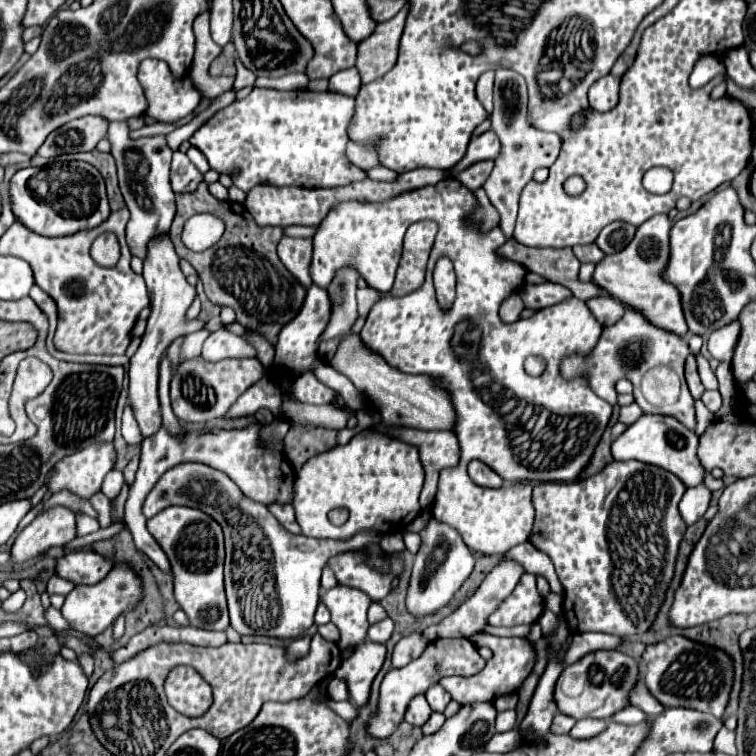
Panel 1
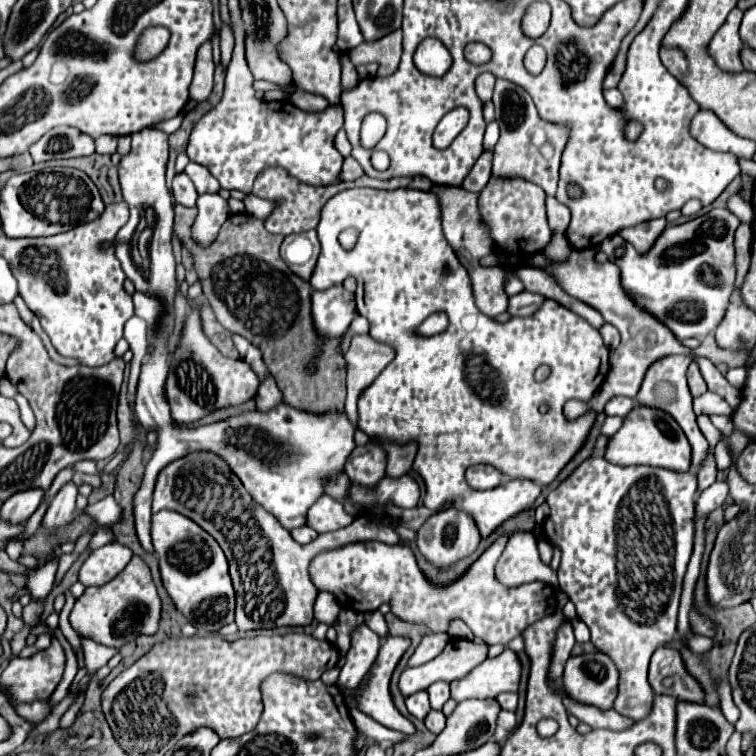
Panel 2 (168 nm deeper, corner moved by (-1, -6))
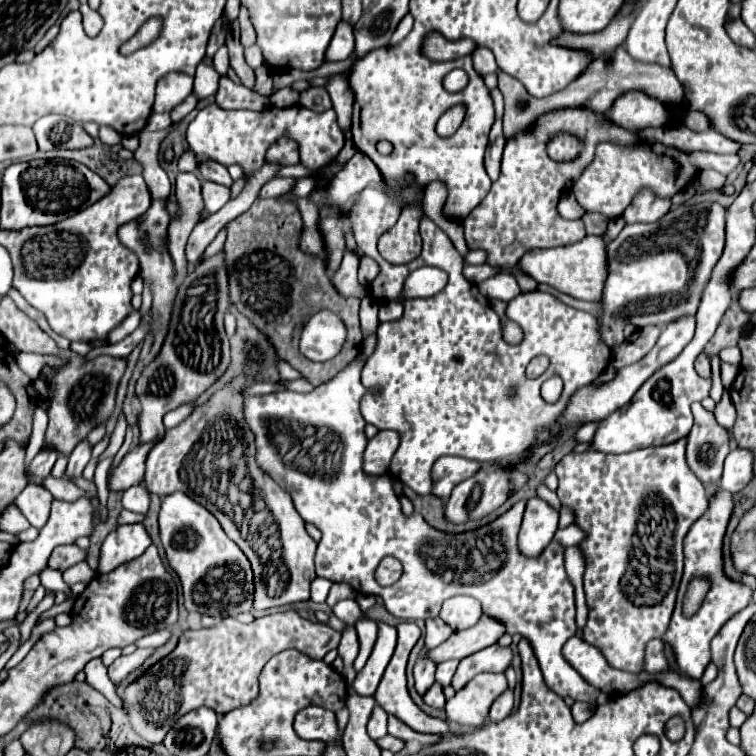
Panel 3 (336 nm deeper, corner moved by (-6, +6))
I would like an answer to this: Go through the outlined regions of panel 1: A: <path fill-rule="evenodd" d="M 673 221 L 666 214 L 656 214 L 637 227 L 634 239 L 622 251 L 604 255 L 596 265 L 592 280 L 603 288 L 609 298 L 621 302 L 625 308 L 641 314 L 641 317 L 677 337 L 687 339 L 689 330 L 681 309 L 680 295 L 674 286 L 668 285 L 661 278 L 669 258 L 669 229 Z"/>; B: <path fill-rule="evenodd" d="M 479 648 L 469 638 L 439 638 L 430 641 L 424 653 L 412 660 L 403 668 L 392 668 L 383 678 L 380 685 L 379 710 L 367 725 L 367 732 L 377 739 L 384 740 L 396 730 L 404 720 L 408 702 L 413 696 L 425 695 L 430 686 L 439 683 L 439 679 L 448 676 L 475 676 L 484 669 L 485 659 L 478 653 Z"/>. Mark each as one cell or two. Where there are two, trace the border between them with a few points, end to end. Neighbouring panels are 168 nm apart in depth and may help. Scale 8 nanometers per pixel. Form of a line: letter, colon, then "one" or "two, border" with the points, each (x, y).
A: one
B: one

